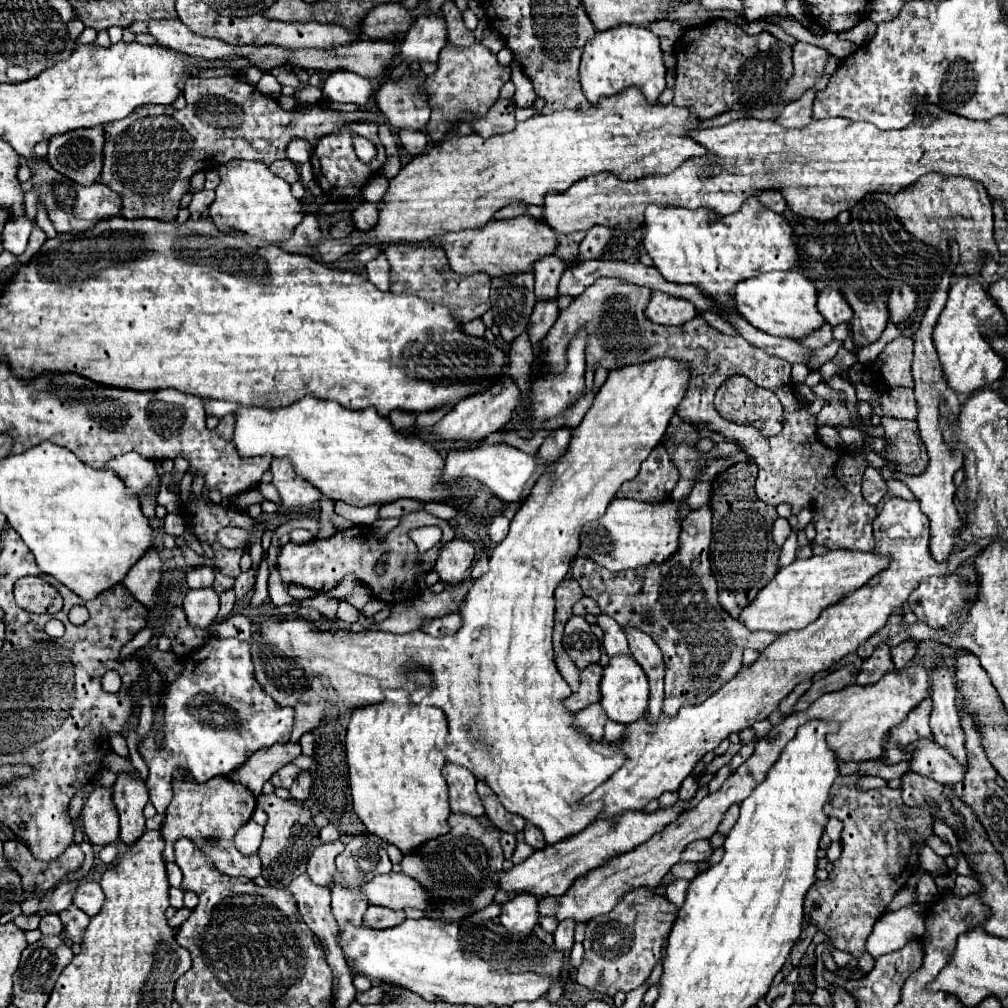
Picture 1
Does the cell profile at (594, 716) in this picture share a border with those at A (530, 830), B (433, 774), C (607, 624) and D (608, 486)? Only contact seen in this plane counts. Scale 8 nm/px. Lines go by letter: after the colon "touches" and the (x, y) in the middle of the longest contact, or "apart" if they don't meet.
A: apart
B: apart
C: apart
D: touches (584, 731)

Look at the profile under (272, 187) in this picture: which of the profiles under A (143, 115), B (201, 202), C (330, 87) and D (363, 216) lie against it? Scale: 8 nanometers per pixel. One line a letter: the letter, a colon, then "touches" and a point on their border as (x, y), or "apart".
A: touches (243, 159)
B: touches (212, 201)
C: apart
D: apart

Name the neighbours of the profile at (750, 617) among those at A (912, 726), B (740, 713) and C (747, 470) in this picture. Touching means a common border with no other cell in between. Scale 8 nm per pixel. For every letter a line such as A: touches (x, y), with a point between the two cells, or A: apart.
A: apart
B: touches (845, 596)
C: touches (757, 592)

